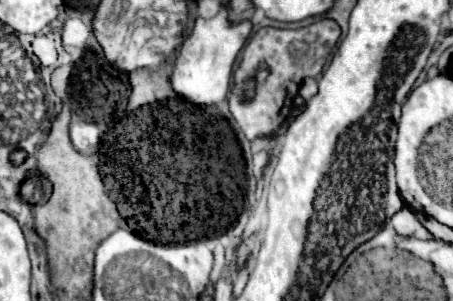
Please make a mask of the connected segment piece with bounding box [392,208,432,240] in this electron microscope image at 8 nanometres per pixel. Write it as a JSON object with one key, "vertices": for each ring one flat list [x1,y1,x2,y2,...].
{"vertices":[[402,208,400,212,394,214,392,226,400,236,414,236,414,238,422,238,422,240,432,238,432,234,418,222,416,214,408,208]]}

